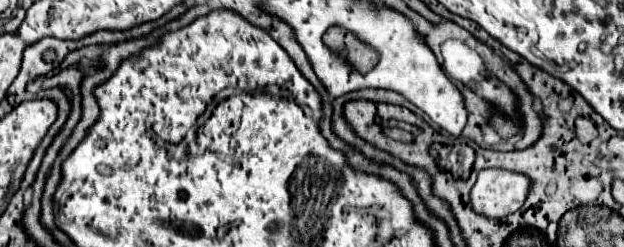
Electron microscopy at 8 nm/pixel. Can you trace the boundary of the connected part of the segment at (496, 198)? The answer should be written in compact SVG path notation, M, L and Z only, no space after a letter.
M483 169L471 189L473 209L487 217L505 217L523 207L533 181L509 169Z

